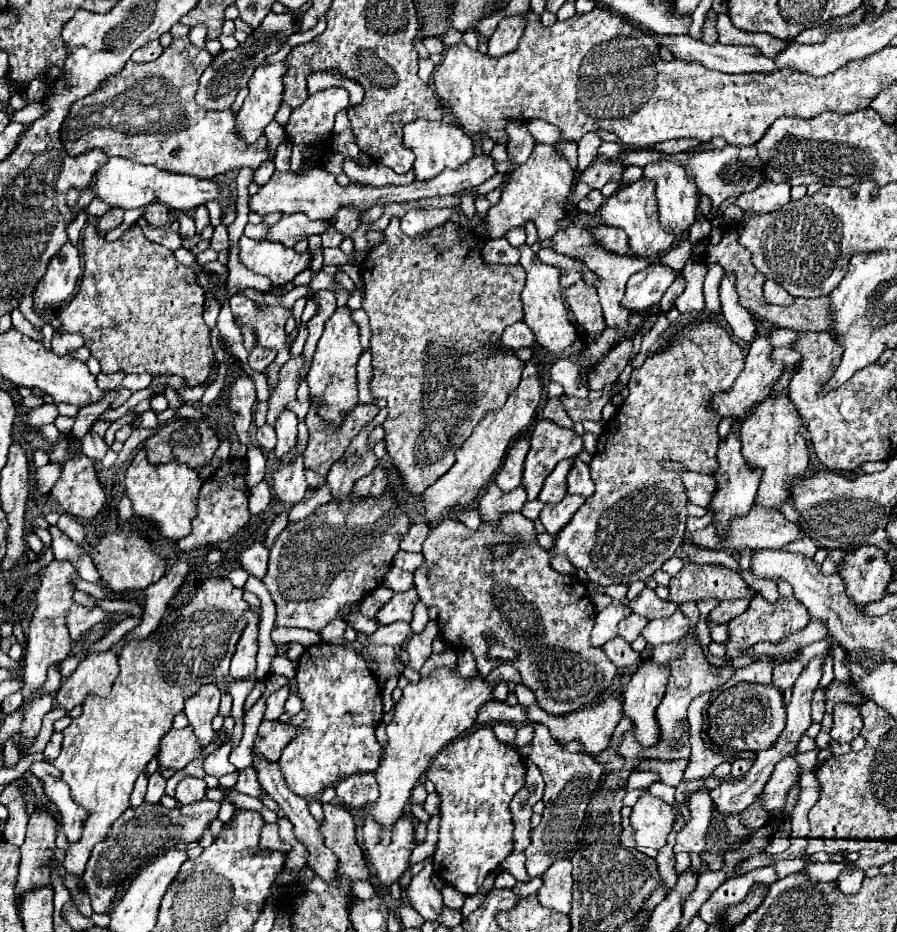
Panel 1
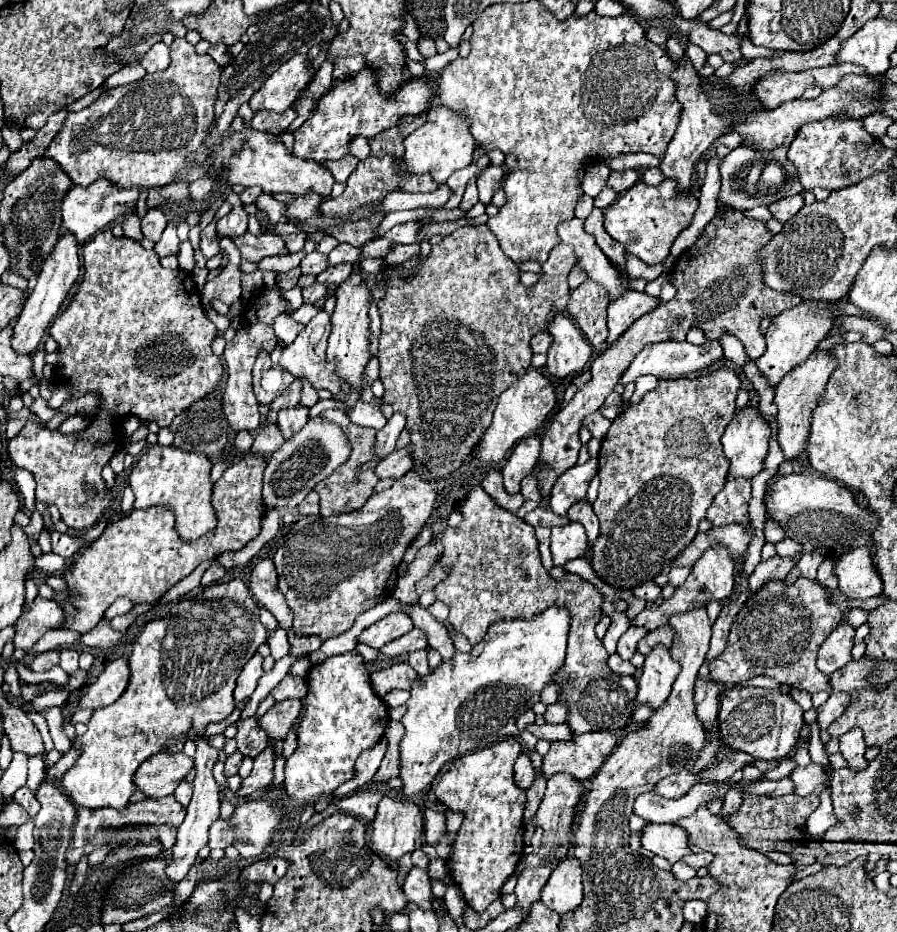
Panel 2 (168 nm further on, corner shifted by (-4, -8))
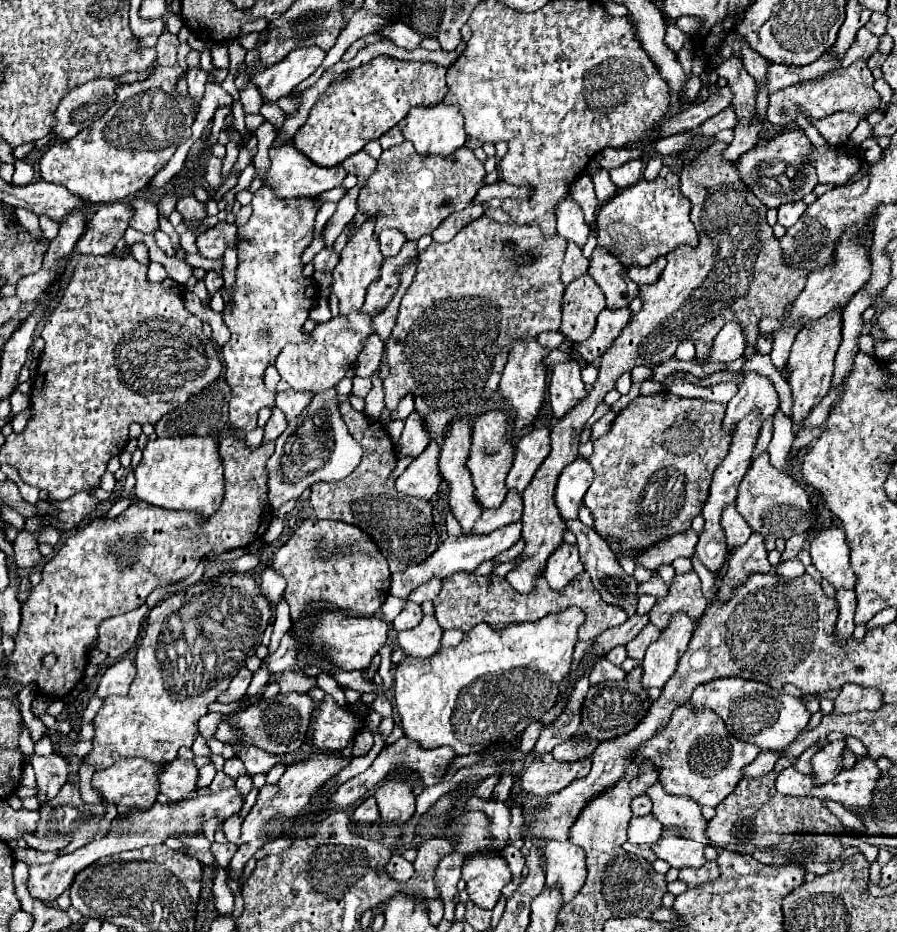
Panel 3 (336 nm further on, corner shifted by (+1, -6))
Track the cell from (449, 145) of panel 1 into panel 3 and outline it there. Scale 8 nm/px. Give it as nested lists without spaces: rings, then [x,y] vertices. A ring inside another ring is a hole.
[[[437,103],[431,107],[413,107],[407,117],[405,117],[405,125],[401,127],[403,135],[407,141],[413,143],[413,147],[417,149],[417,153],[421,155],[443,155],[449,157],[453,151],[457,151],[459,147],[465,145],[465,129],[463,129],[463,117],[459,113],[459,109],[455,109],[455,105],[445,105],[445,103]]]

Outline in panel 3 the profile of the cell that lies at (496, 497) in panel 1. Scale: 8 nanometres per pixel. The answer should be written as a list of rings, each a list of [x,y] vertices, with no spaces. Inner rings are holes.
[[[489,409],[481,413],[473,425],[471,435],[471,449],[467,457],[467,471],[471,473],[473,487],[475,487],[475,499],[481,507],[499,507],[503,503],[503,497],[507,495],[505,477],[513,465],[515,445],[507,437],[507,415],[503,409]]]

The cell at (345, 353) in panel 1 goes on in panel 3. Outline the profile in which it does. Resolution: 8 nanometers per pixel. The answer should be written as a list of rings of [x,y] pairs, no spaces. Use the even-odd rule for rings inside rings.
[[[369,217],[349,239],[345,249],[341,251],[341,261],[333,269],[333,291],[339,299],[339,309],[341,313],[349,313],[353,307],[361,307],[365,301],[367,287],[381,275],[381,265],[385,257],[381,255],[379,249],[379,239],[375,237],[375,217]]]

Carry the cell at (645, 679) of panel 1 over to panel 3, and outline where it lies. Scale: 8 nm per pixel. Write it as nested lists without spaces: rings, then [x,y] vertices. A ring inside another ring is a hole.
[[[683,611],[675,613],[669,625],[661,631],[661,637],[649,645],[647,655],[643,659],[643,687],[663,687],[669,677],[675,673],[681,655],[687,651],[695,629],[695,621],[687,617]]]

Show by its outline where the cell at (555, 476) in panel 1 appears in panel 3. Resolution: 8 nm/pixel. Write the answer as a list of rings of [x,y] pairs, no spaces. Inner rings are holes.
[[[577,459],[563,469],[555,489],[555,503],[563,519],[577,519],[583,495],[593,479],[593,469],[585,459]]]

